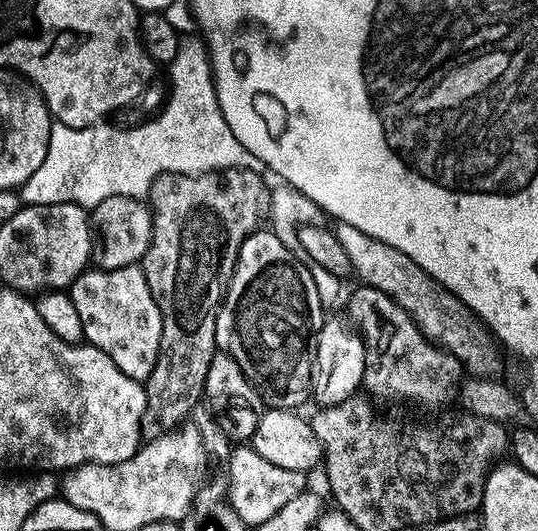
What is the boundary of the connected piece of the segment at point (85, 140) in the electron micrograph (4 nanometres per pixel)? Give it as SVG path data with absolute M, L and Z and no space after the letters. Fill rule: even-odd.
M196 37L182 38L179 45L179 53L175 57L173 63L168 64L169 71L169 100L165 103L161 115L154 117L150 123L141 123L138 127L101 127L105 125L94 125L91 127L68 127L62 123L54 122L49 128L49 144L47 145L47 157L43 157L43 165L39 165L39 169L35 169L35 173L31 173L31 177L27 177L27 181L19 189L19 199L25 205L55 205L56 203L74 203L86 209L92 209L99 205L99 201L107 201L107 197L131 197L132 199L144 200L149 194L149 190L153 187L153 182L161 175L202 175L204 171L226 171L228 167L242 167L244 171L255 171L258 173L266 170L263 161L259 161L259 157L255 157L255 153L243 149L243 145L239 145L239 141L235 141L235 133L231 133L231 129L227 125L227 121L223 121L223 113L219 109L219 101L217 100L217 86L213 83L213 65L209 58L209 49L204 38Z

